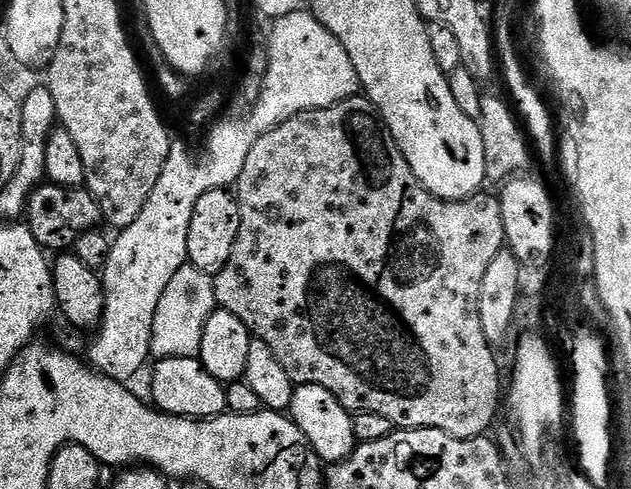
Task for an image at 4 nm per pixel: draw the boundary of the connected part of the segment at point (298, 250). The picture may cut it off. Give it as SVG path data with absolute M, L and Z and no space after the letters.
M363 95L347 97L344 101L340 101L337 105L331 105L330 107L302 111L298 115L294 115L286 123L282 123L270 130L266 135L262 135L258 139L258 143L254 143L254 147L250 147L250 155L246 155L246 163L242 163L242 175L238 175L236 180L234 196L240 212L238 239L234 239L234 251L230 251L230 260L226 262L226 267L222 267L222 271L218 271L214 275L216 304L219 308L230 311L230 315L238 315L238 319L242 319L242 323L246 323L246 327L251 331L253 338L266 343L274 351L274 355L278 355L278 361L282 363L282 367L286 367L286 375L290 375L293 385L321 385L326 387L326 391L330 391L330 395L334 395L334 399L338 399L338 403L342 403L342 407L348 410L349 413L353 415L357 413L382 415L382 419L390 419L390 423L396 429L441 429L446 431L446 435L454 435L458 439L483 437L489 432L488 428L495 423L496 412L499 411L500 405L502 409L500 365L492 358L492 353L494 353L493 346L488 344L486 335L482 335L482 319L478 319L473 313L476 307L476 300L480 297L480 288L482 287L482 279L486 276L486 270L489 269L494 255L498 255L500 250L505 248L506 245L499 196L492 194L491 197L488 191L481 191L474 194L473 197L467 197L461 201L444 201L441 197L435 197L416 178L410 163L406 163L402 151L396 145L396 140L392 137L388 126L384 124L380 114L376 112L375 105Z

